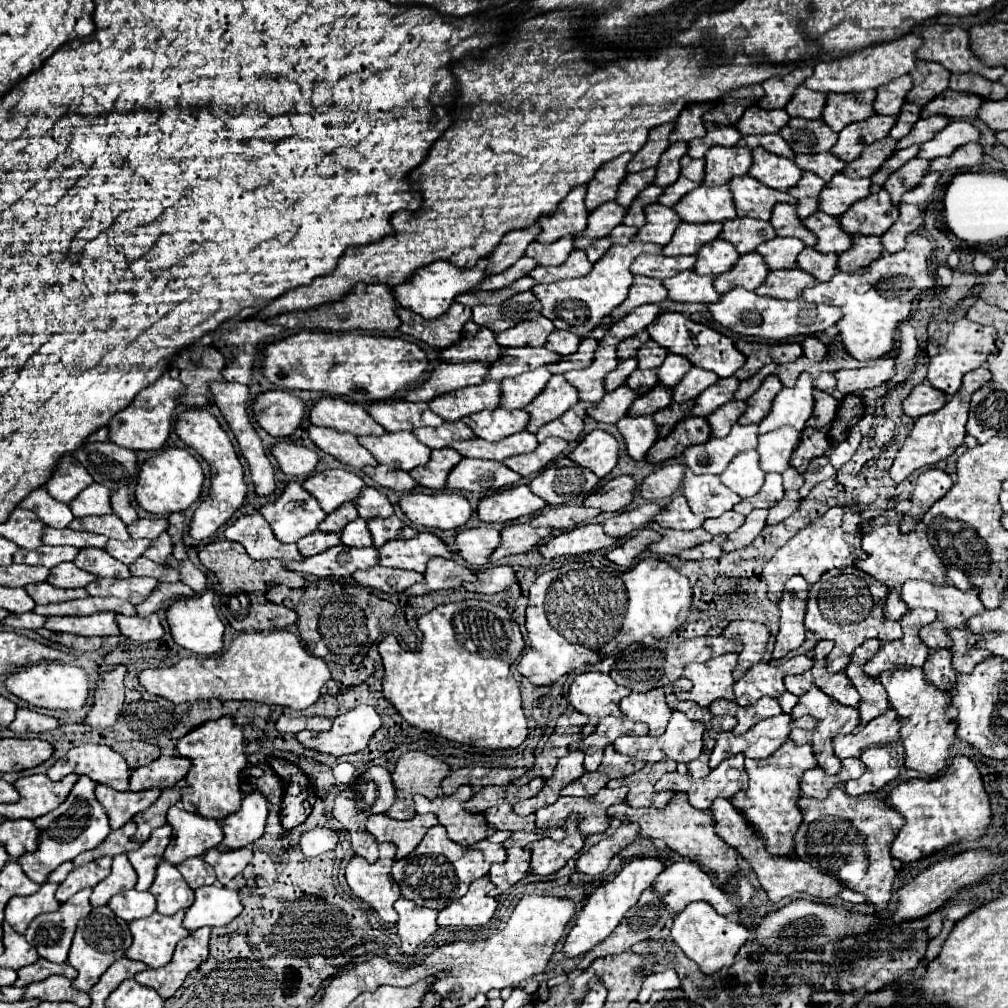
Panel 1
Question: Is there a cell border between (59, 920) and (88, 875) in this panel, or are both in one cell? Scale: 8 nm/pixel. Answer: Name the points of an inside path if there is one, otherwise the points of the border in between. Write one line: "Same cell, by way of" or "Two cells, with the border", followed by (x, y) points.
Two cells, with the border (61, 904), (68, 901), (68, 899), (70, 899), (70, 897), (73, 897), (76, 893), (78, 893), (78, 891), (81, 891), (85, 888), (93, 888)

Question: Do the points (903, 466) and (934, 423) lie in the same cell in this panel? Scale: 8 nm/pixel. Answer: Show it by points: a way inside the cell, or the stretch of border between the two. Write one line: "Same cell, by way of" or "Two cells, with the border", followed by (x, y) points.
Same cell, by way of (906, 456)

